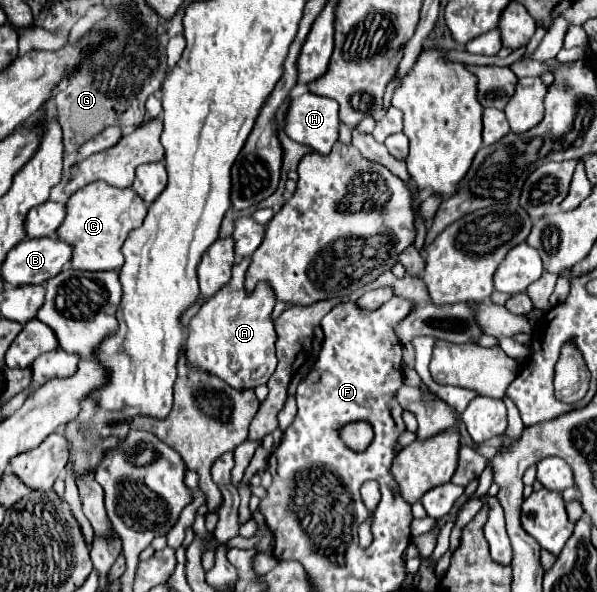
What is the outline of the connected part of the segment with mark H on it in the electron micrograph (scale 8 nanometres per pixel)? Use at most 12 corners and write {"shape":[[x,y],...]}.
{"shape":[[304,93],[288,109],[286,135],[328,155],[338,103]]}

